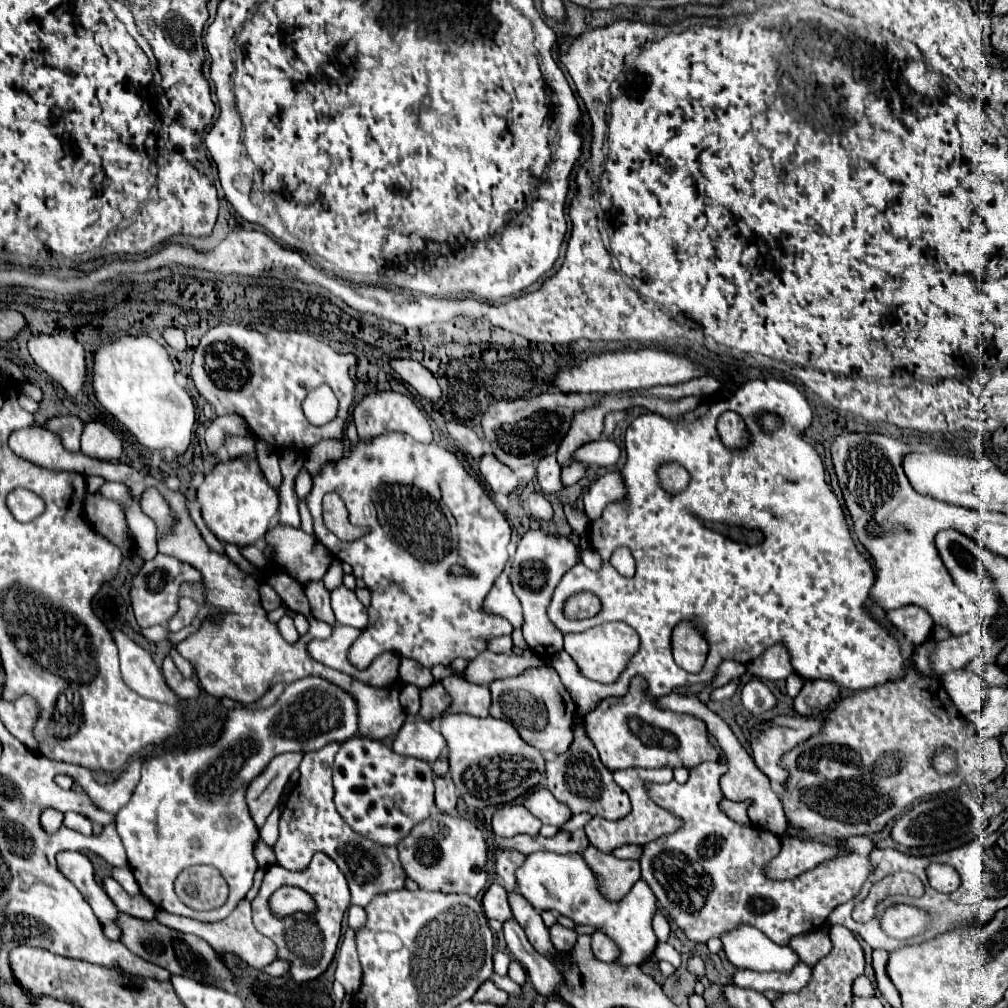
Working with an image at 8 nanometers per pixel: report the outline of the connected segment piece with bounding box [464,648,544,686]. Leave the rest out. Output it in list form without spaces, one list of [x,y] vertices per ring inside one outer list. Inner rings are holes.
[[[526,648],[520,656],[518,654],[494,654],[490,650],[484,650],[478,658],[468,662],[468,668],[464,674],[466,674],[466,680],[488,686],[496,678],[518,676],[522,674],[522,670],[536,668],[542,664],[544,664],[542,656],[538,656],[530,648]]]

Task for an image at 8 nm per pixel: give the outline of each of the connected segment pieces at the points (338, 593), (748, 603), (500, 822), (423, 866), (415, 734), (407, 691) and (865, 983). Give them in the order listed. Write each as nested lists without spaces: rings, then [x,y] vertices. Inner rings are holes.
[[[338,586],[330,592],[332,596],[332,610],[338,624],[352,626],[364,630],[368,624],[368,612],[364,604],[356,598],[354,590],[348,590],[346,586]]]
[[[774,378],[752,380],[740,386],[730,398],[702,402],[692,412],[682,414],[678,422],[652,412],[634,418],[626,430],[628,462],[622,468],[628,490],[626,506],[610,504],[610,508],[604,508],[598,520],[588,524],[590,548],[600,554],[602,568],[598,572],[592,572],[586,566],[574,566],[568,570],[556,586],[548,606],[548,618],[562,634],[584,632],[586,628],[604,622],[622,620],[630,624],[640,636],[638,656],[634,656],[630,668],[626,668],[626,672],[614,684],[590,682],[565,650],[548,660],[574,698],[576,712],[580,716],[592,712],[604,698],[624,696],[630,688],[630,680],[638,674],[648,680],[646,694],[658,698],[680,686],[706,684],[714,678],[720,662],[736,660],[748,664],[776,642],[786,644],[796,674],[806,680],[830,680],[844,690],[866,690],[904,676],[906,668],[900,656],[898,640],[892,638],[878,622],[874,622],[870,612],[864,608],[868,590],[874,584],[874,568],[870,560],[858,552],[848,532],[840,502],[826,484],[822,460],[814,446],[802,436],[810,422],[812,410],[798,388],[790,382]],[[726,410],[742,414],[750,430],[748,448],[728,450],[722,446],[716,432],[716,420]],[[764,412],[776,414],[780,418],[778,430],[766,432],[758,424]],[[672,462],[680,464],[690,474],[686,490],[678,494],[666,492],[658,480],[658,468]],[[618,546],[630,548],[632,556],[636,558],[634,578],[620,576],[608,564],[612,550]],[[578,590],[590,590],[598,594],[602,600],[602,612],[590,620],[562,620],[562,604],[566,602],[566,596]],[[680,620],[696,620],[710,642],[706,664],[698,674],[688,674],[672,658],[670,636],[672,628]]]
[[[506,804],[496,810],[492,818],[492,830],[496,836],[512,838],[516,834],[538,834],[542,822],[532,816],[522,804]]]
[[[432,808],[430,816],[416,824],[406,838],[398,842],[400,862],[414,882],[424,890],[468,894],[476,898],[486,886],[486,840],[482,832],[458,814],[446,814]]]
[[[416,718],[414,722],[404,722],[400,732],[396,734],[392,748],[402,756],[414,756],[426,762],[434,762],[446,748],[446,740],[436,728],[432,728],[430,722]]]
[[[406,684],[406,688],[402,688],[400,692],[400,702],[408,716],[416,716],[420,710],[420,690],[412,684]]]
[[[858,976],[858,978],[854,980],[852,990],[854,990],[854,994],[858,994],[858,996],[874,996],[874,986],[872,986],[872,982],[870,982],[866,976]]]

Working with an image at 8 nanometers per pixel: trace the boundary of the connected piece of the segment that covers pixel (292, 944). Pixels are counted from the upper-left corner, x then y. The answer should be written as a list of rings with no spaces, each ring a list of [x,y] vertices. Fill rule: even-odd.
[[[318,852],[318,854],[314,854],[308,868],[302,872],[284,870],[278,864],[270,866],[262,880],[262,888],[260,888],[258,896],[252,900],[252,914],[254,914],[256,930],[262,932],[264,936],[272,936],[272,940],[278,948],[276,958],[290,964],[290,978],[296,984],[304,984],[304,982],[316,980],[330,966],[334,952],[338,948],[340,924],[342,924],[342,918],[344,918],[344,912],[348,906],[350,906],[350,890],[348,890],[346,878],[342,876],[342,872],[338,872],[338,866],[334,864],[334,860],[330,860],[328,856]],[[280,886],[296,886],[296,888],[312,894],[312,898],[316,902],[314,914],[310,914],[310,916],[300,914],[300,922],[296,920],[296,916],[294,918],[276,918],[274,914],[270,914],[266,900]]]

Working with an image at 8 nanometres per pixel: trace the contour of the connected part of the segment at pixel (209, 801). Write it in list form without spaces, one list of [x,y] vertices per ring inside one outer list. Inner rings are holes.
[[[306,676],[302,680],[290,682],[278,700],[270,708],[232,708],[226,712],[226,722],[220,738],[210,746],[191,746],[190,750],[172,750],[142,762],[142,778],[136,786],[130,802],[116,814],[116,830],[126,848],[130,870],[142,890],[142,894],[156,904],[158,910],[170,914],[194,918],[200,922],[220,922],[238,906],[252,886],[252,876],[258,868],[254,858],[254,848],[258,842],[258,828],[248,812],[246,788],[248,784],[266,768],[266,764],[284,752],[312,752],[328,742],[344,742],[358,732],[358,706],[352,694],[338,688],[336,684]],[[196,864],[210,864],[222,872],[228,880],[230,896],[224,904],[224,912],[212,912],[212,916],[200,916],[186,908],[174,894],[176,876]]]

